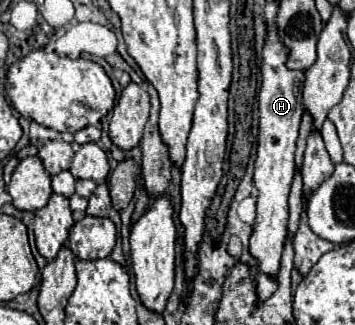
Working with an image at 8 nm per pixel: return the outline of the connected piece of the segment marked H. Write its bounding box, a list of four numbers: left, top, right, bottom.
[250,31,302,279]

